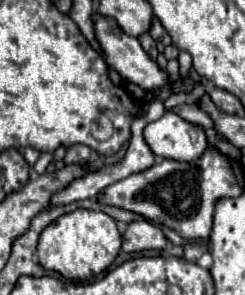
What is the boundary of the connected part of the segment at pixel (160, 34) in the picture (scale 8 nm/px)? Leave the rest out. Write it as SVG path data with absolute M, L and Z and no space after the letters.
M153 19L153 27L151 27L151 37L155 39L155 41L159 41L161 45L171 45L171 37L169 37L169 33L163 29L163 25L159 23L159 19Z

